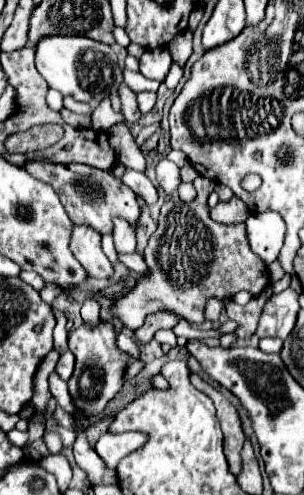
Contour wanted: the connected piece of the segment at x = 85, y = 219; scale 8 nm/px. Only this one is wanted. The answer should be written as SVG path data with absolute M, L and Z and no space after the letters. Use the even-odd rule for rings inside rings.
M30 161L24 167L30 171L30 175L38 177L40 181L46 181L48 185L54 187L56 193L66 193L66 211L70 219L76 225L86 225L96 231L112 233L114 231L114 217L126 219L132 227L138 227L140 221L140 207L136 203L134 191L124 185L120 179L116 179L110 171L102 171L90 165L56 165L48 161Z

